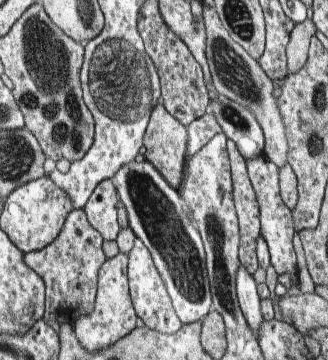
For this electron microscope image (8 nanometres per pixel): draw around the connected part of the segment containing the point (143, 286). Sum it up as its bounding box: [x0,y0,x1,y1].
[128,239,183,335]

